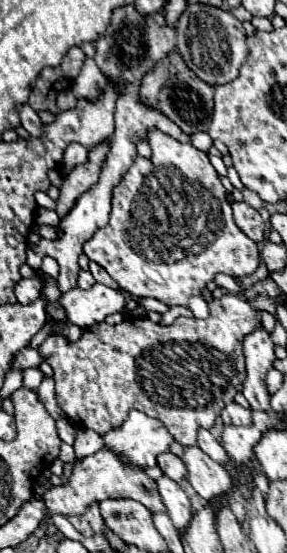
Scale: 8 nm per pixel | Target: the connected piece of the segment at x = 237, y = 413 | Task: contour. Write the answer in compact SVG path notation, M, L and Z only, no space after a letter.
M236 402L228 404L220 416L222 416L222 420L224 420L226 426L228 424L234 424L234 426L250 426L252 424L252 412L250 412L250 408L244 408L244 406L236 404Z

